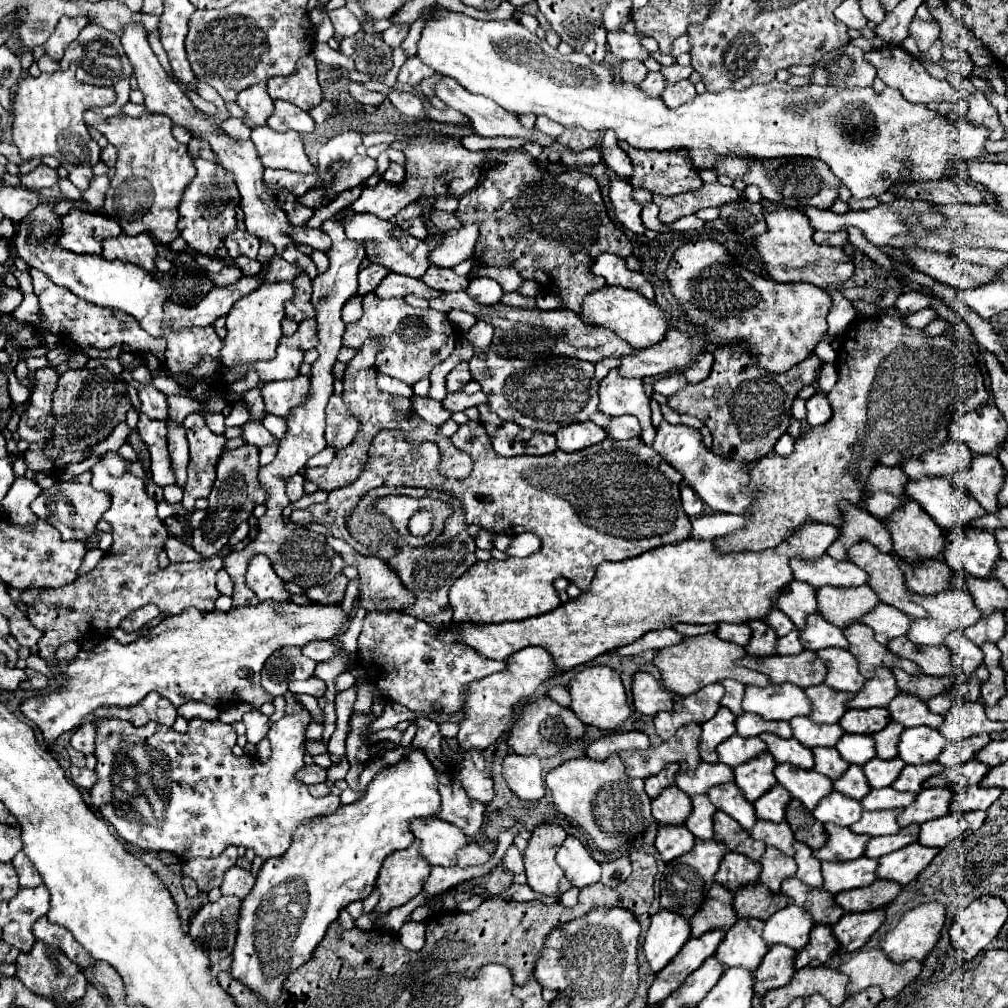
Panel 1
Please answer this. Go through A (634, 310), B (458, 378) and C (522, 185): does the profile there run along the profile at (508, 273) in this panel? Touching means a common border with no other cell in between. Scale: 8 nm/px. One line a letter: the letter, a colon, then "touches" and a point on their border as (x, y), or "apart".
A: apart
B: apart
C: touches (506, 266)

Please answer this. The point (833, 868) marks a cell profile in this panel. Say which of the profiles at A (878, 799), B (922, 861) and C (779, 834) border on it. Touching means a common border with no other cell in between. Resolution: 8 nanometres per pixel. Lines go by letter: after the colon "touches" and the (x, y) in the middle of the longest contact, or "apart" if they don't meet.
A: apart
B: touches (876, 869)
C: apart

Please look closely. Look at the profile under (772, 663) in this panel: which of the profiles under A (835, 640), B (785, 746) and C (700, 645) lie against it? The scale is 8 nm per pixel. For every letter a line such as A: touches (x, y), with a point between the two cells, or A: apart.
A: touches (810, 650)
B: apart
C: touches (762, 673)

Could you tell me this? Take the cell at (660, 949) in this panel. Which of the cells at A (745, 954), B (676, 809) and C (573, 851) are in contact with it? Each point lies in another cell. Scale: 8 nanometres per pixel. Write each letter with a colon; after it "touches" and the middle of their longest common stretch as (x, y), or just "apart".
A: apart
B: apart
C: apart

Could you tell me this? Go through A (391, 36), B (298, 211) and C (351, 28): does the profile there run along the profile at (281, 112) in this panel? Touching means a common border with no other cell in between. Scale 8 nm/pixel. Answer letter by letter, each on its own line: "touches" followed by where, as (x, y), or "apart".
A: apart
B: apart
C: apart

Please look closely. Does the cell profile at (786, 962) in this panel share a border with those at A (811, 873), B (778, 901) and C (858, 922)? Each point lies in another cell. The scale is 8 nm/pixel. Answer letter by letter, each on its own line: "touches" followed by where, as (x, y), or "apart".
A: apart
B: apart
C: apart

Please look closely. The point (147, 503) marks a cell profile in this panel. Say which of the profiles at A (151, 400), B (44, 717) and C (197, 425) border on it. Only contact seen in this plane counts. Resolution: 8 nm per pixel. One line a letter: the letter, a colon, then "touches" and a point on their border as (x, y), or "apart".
A: apart
B: touches (187, 609)
C: apart

